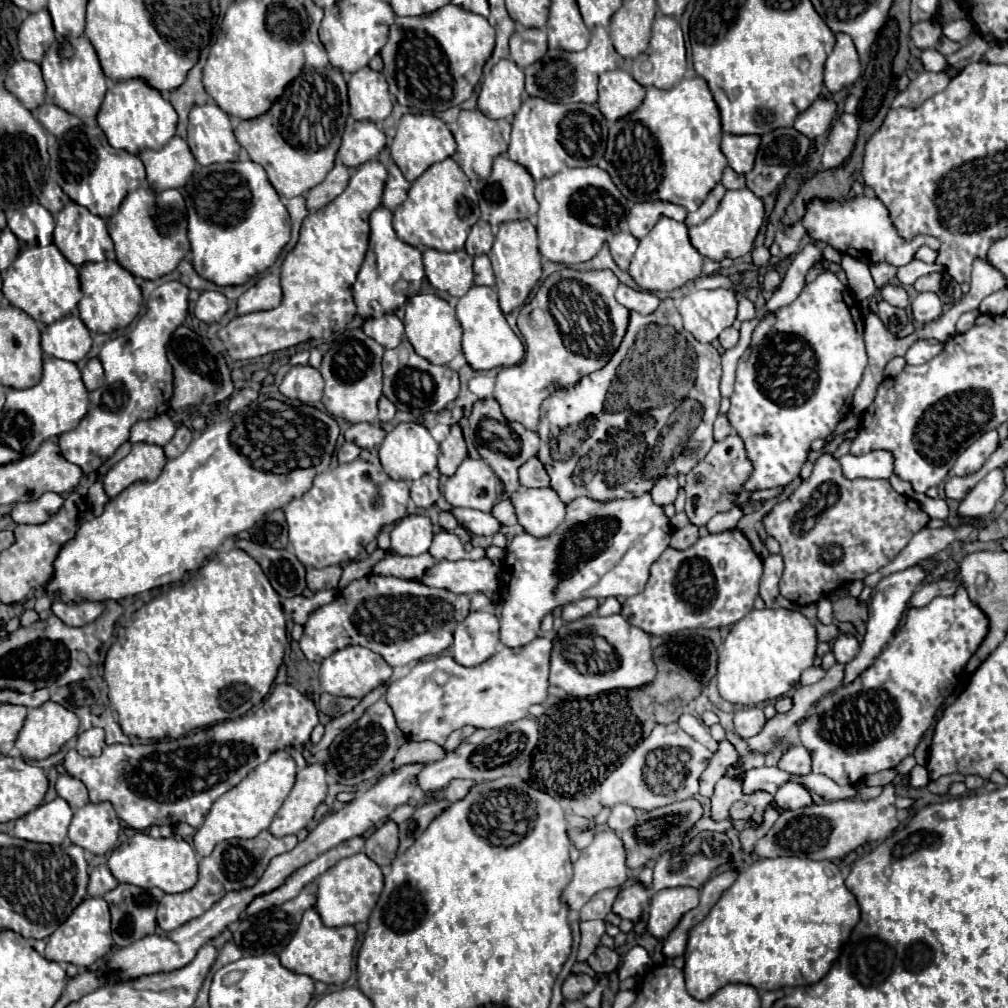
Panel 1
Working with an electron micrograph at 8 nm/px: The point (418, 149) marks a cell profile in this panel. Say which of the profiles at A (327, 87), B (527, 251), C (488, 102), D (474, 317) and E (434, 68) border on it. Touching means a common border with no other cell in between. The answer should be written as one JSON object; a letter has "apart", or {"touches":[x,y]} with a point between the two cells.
{"A":"apart","B":"apart","C":"apart","D":"apart","E":{"touches":[424,113]}}

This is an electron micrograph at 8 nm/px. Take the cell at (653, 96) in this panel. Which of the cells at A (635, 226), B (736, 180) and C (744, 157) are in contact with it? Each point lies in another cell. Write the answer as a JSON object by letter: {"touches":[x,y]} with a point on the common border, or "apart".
{"A":{"touches":[663,201]},"B":{"touches":[722,174]},"C":{"touches":[722,151]}}

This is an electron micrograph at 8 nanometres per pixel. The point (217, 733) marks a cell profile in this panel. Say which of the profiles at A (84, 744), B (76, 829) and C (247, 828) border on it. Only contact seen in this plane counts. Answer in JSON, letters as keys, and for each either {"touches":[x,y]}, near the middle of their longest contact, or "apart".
{"A":{"touches":[90,755]},"B":{"touches":[111,805]},"C":{"touches":[238,783]}}

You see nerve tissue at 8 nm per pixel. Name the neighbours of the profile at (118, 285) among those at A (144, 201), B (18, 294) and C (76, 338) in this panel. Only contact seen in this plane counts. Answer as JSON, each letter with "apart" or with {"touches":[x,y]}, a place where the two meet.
{"A":{"touches":[124,267]},"B":{"touches":[80,290]},"C":{"touches":[84,323]}}

